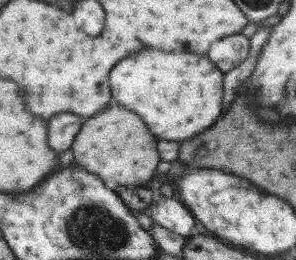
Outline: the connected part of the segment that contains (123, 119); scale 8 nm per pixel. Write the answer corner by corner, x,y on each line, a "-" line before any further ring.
121,106
107,108
105,112
89,118
75,136
71,150
75,160
89,172
101,176
103,180
113,178
119,184
143,184
153,176
155,166
159,164
157,140
149,134
147,126
135,112

